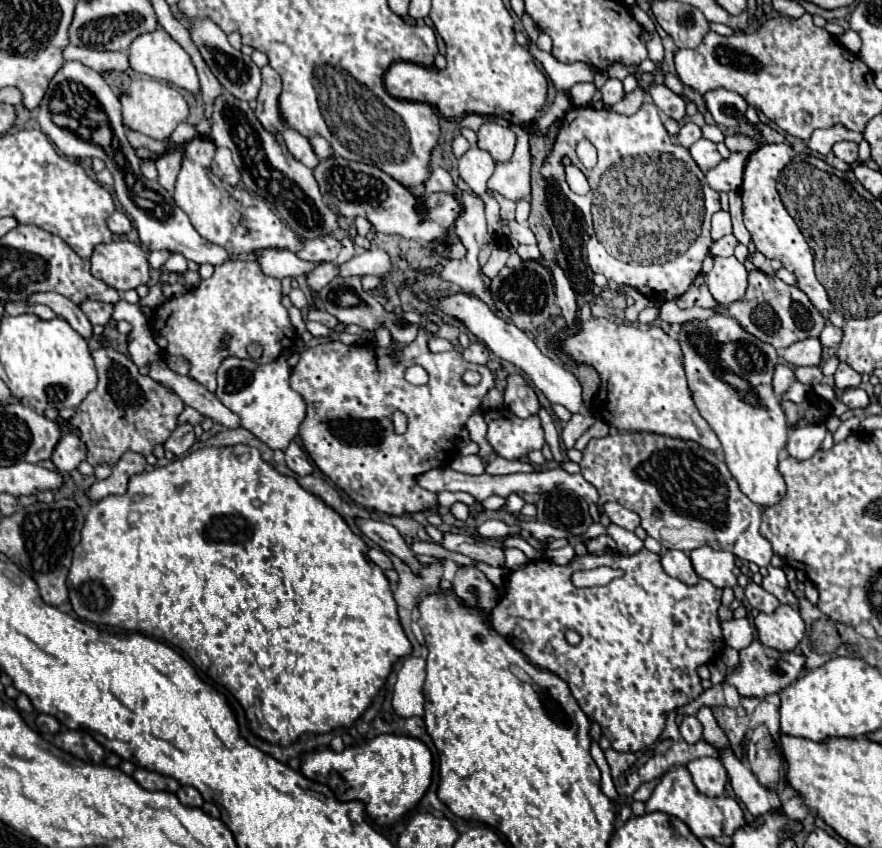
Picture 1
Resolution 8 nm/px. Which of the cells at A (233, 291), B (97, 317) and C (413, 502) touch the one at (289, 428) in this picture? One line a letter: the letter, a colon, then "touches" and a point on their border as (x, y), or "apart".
A: touches (220, 366)
B: apart
C: touches (302, 399)

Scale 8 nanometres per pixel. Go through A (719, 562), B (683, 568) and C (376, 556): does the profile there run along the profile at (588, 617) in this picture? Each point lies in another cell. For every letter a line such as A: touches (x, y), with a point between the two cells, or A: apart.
A: touches (711, 583)
B: touches (675, 577)
C: apart

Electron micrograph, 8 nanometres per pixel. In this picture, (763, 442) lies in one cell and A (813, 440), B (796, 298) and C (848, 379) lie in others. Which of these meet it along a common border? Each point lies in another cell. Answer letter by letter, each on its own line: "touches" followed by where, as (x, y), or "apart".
A: touches (787, 441)
B: touches (751, 333)
C: apart

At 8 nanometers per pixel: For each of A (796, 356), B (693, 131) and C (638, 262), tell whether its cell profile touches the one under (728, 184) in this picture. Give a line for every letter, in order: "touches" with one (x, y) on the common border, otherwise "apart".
A: apart
B: apart
C: touches (710, 185)

